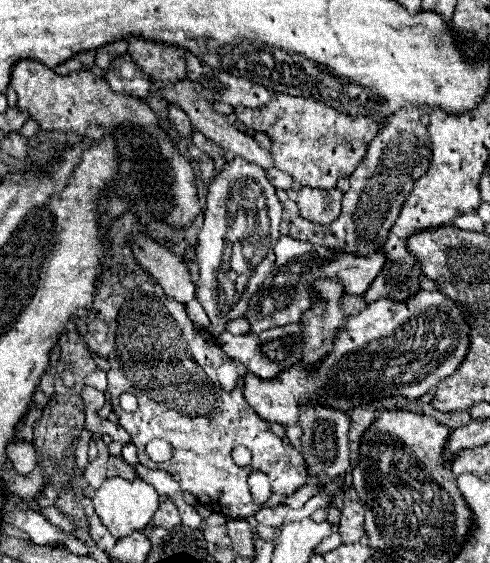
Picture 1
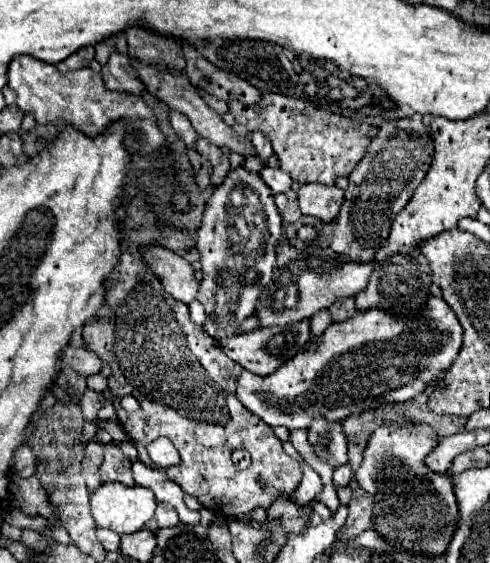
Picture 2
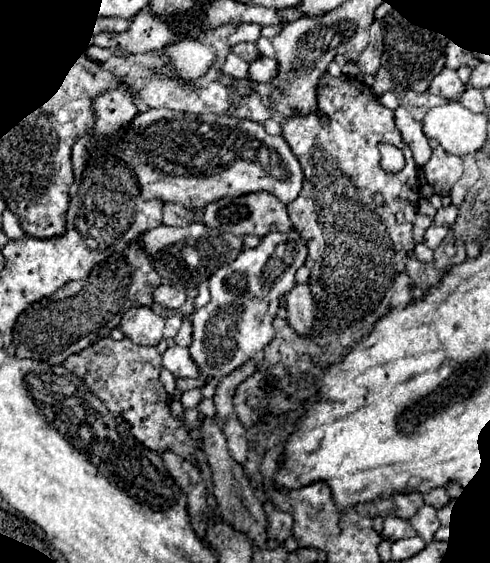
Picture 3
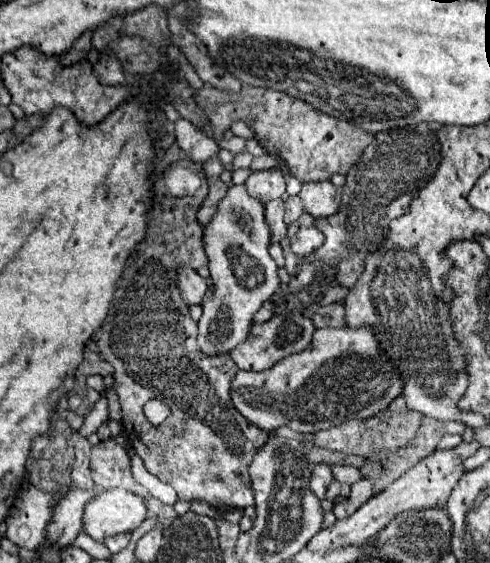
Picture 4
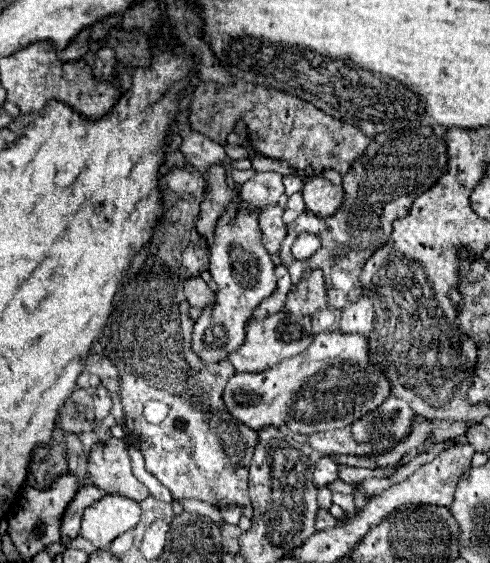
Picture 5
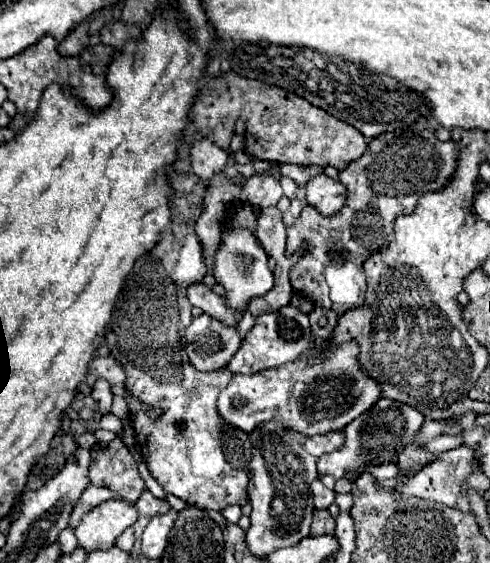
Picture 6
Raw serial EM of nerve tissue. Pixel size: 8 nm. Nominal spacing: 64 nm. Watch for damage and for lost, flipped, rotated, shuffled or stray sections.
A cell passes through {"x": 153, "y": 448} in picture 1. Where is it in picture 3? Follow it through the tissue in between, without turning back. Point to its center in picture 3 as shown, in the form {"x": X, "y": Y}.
{"x": 392, "y": 159}

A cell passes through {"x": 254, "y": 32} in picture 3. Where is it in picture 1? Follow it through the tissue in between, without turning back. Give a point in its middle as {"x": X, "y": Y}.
{"x": 299, "y": 540}

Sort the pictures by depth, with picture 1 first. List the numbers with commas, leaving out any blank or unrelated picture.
1, 2, 3, 4, 5, 6

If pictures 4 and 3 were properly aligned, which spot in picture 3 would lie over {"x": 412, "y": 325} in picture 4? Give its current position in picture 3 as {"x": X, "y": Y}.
{"x": 111, "y": 173}

